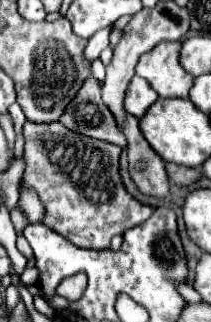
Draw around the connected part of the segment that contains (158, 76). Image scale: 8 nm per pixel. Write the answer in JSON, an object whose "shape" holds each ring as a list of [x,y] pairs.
{"shape":[[[163,41],[147,51],[137,63],[137,75],[147,79],[159,97],[187,97],[193,85],[189,75],[179,65],[179,41]]]}

